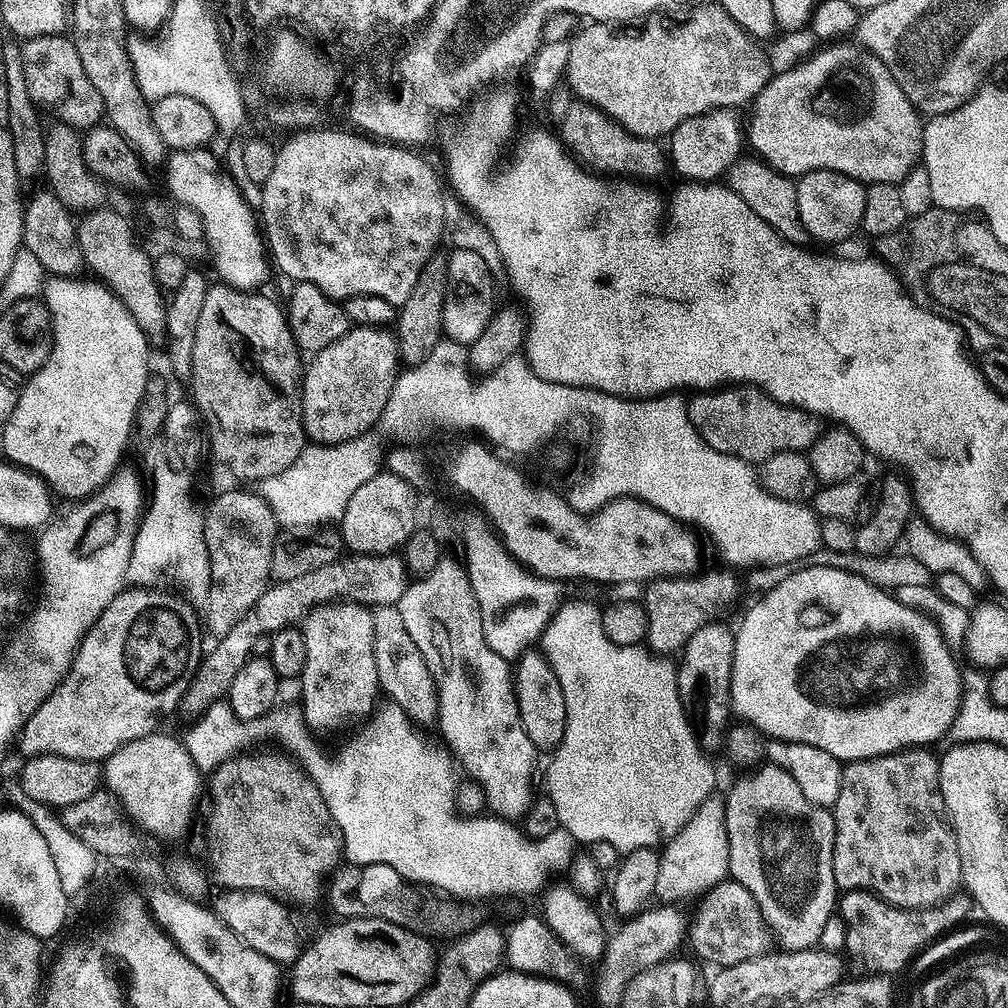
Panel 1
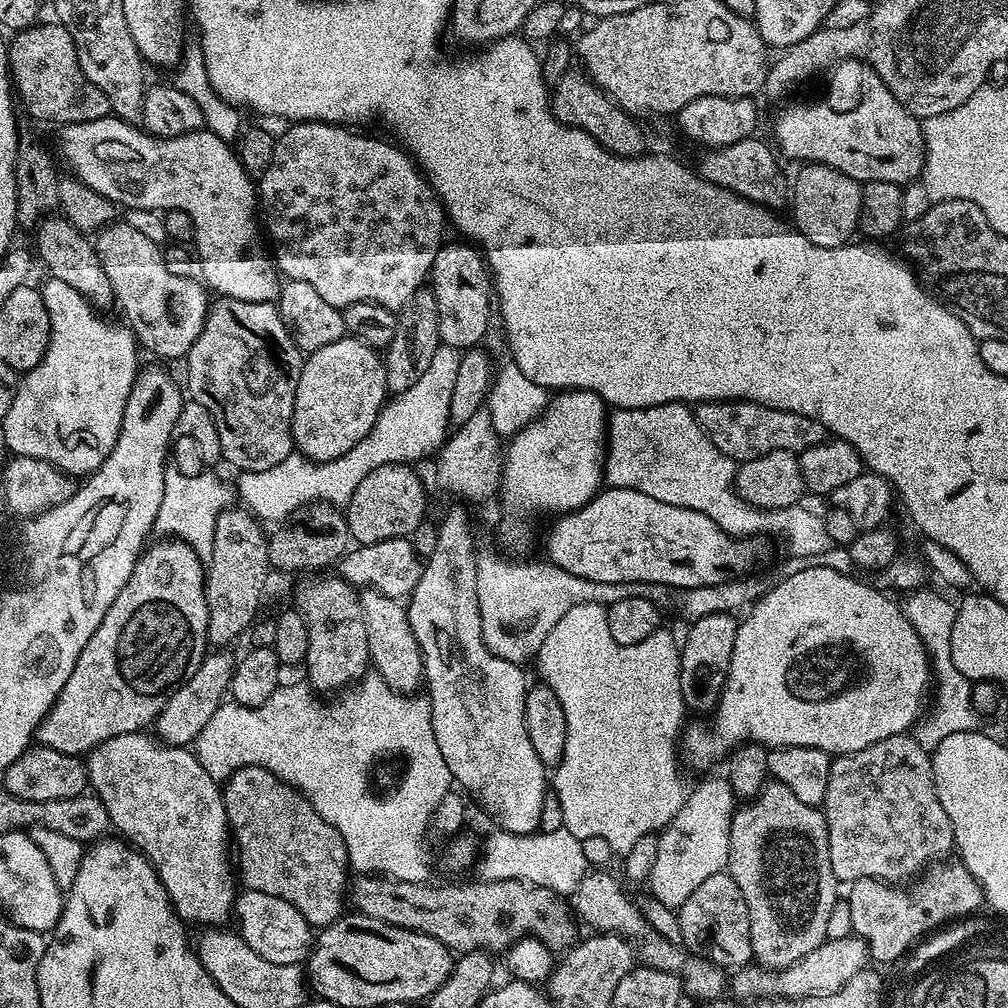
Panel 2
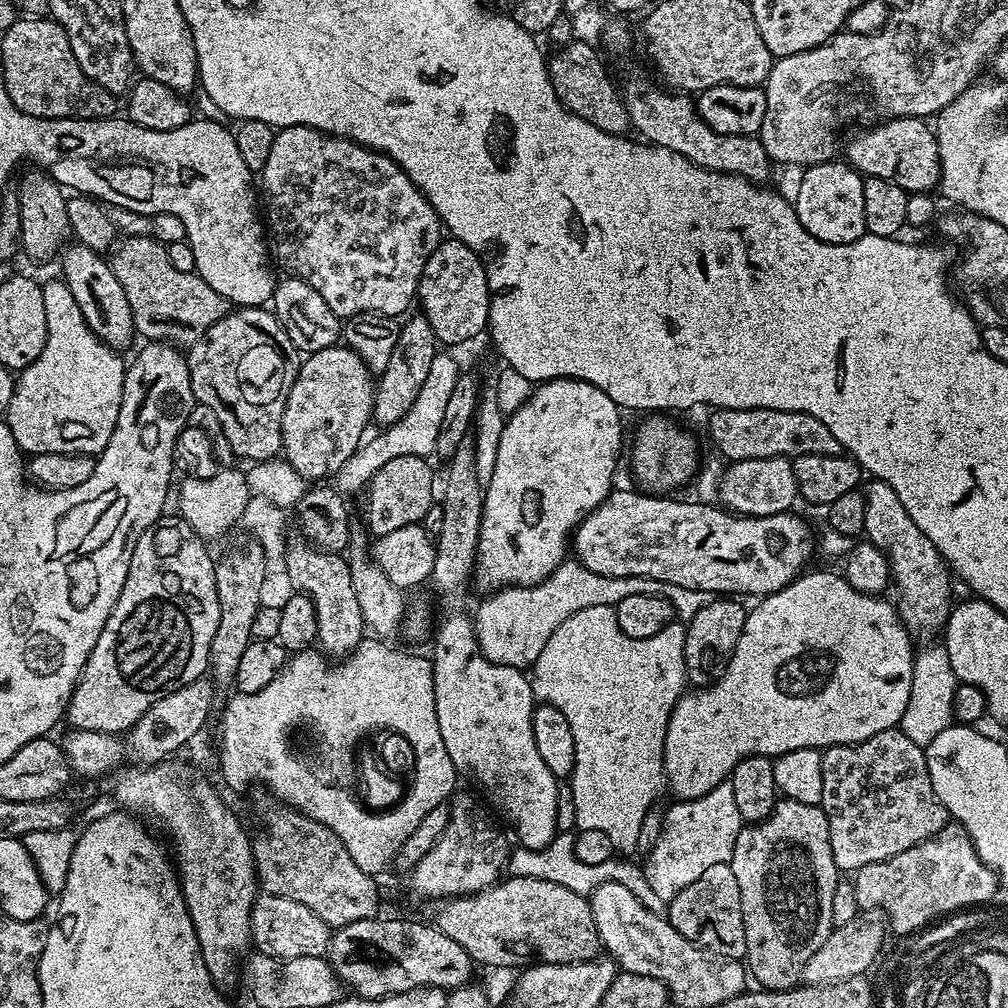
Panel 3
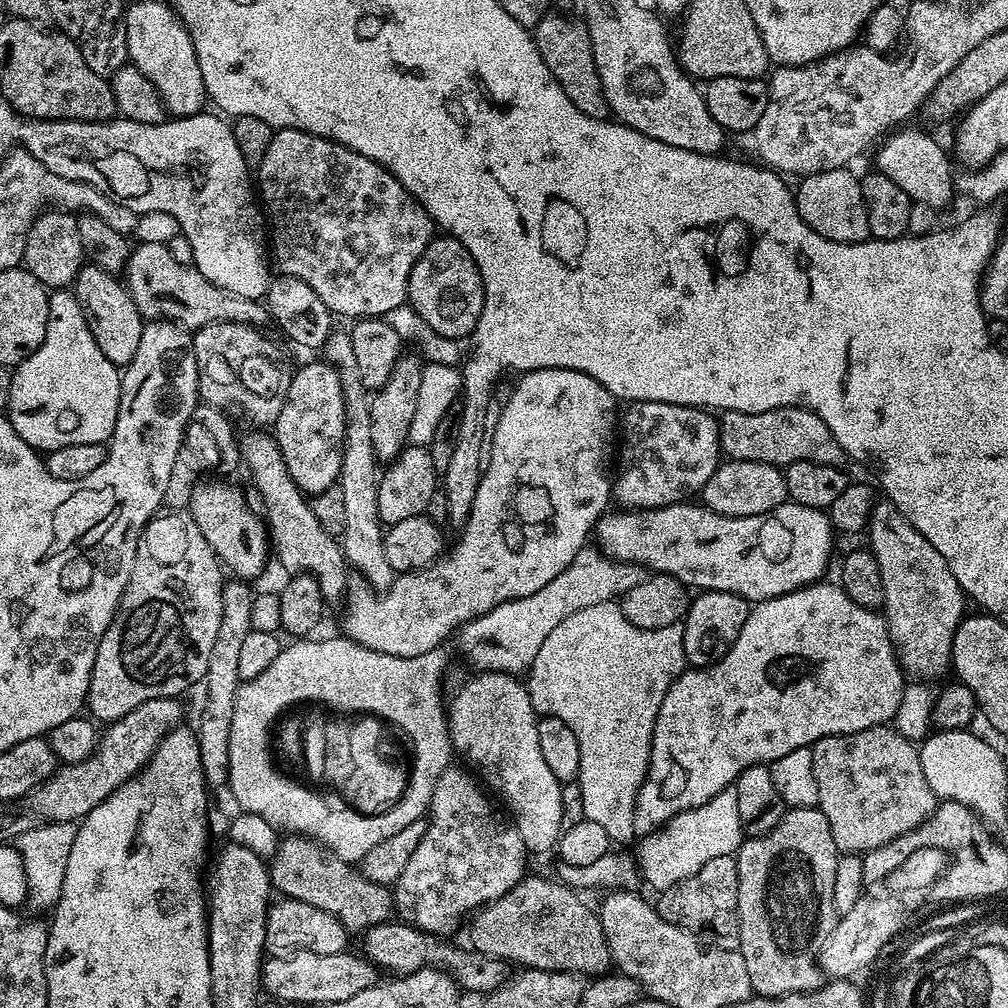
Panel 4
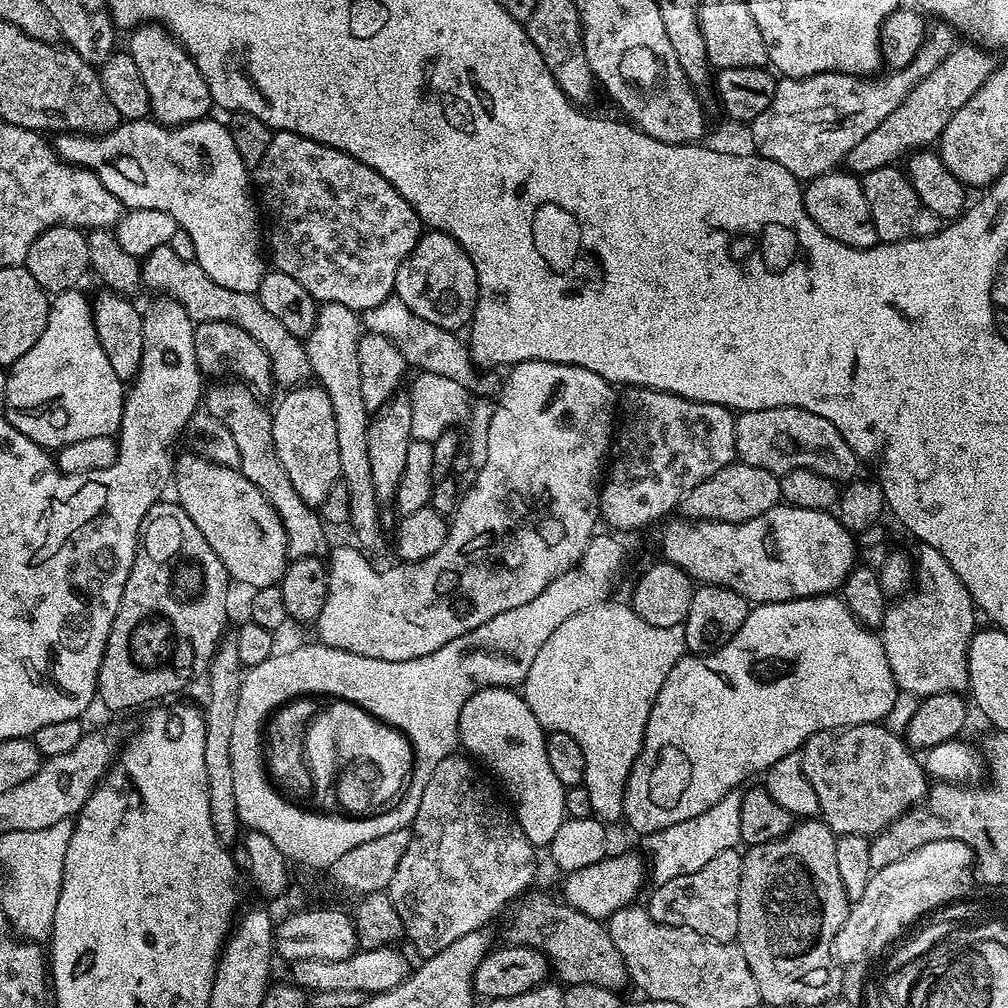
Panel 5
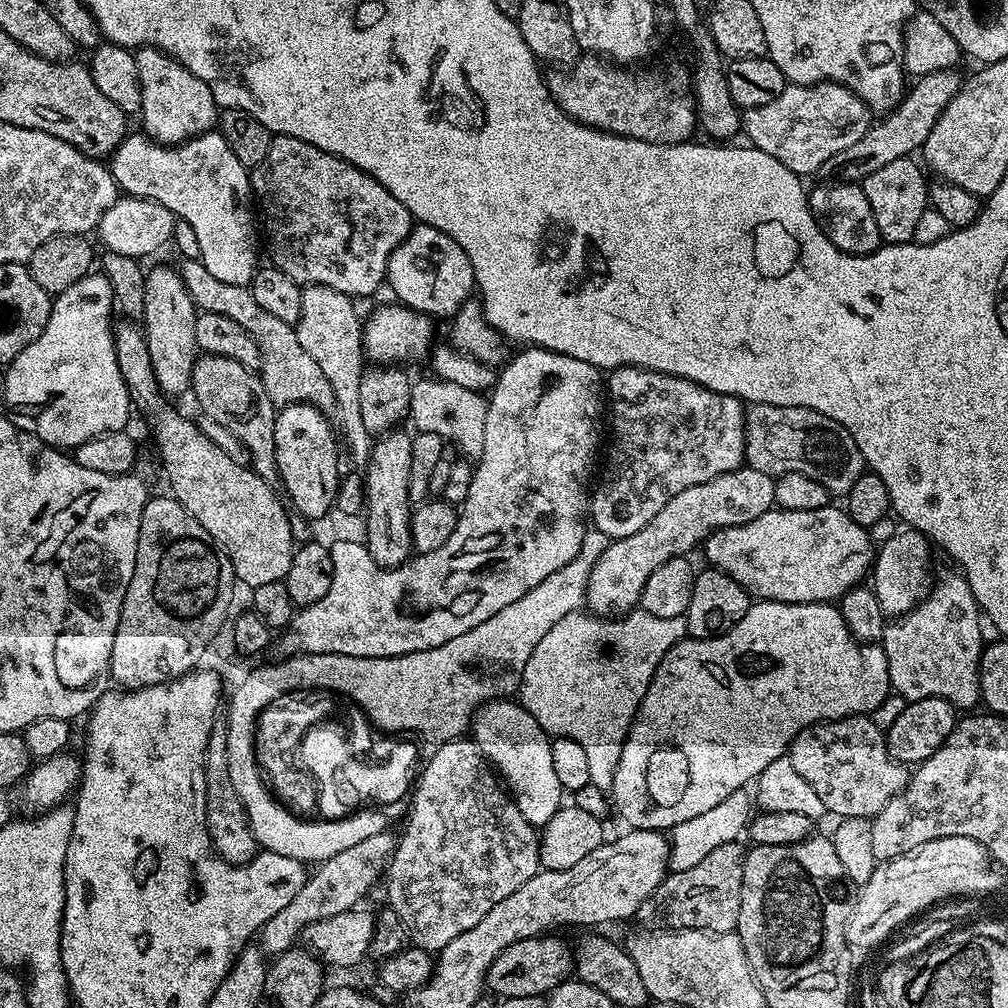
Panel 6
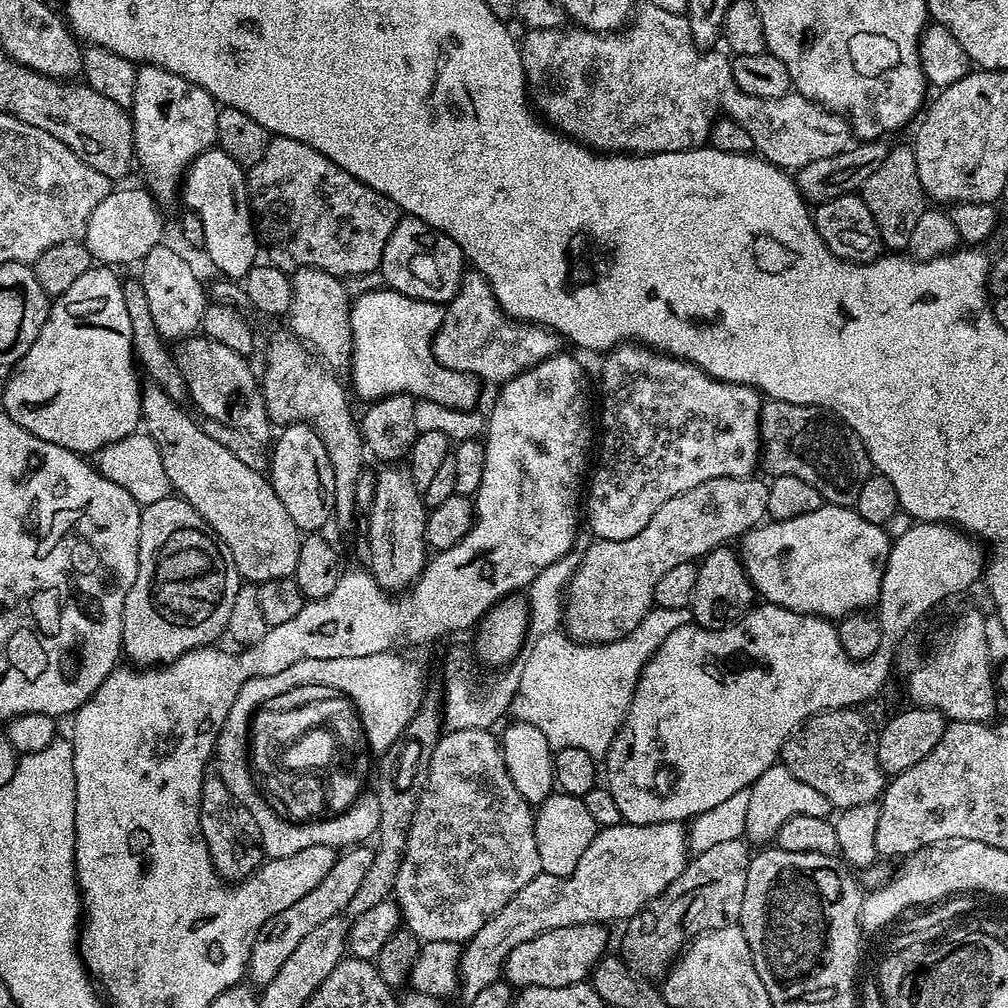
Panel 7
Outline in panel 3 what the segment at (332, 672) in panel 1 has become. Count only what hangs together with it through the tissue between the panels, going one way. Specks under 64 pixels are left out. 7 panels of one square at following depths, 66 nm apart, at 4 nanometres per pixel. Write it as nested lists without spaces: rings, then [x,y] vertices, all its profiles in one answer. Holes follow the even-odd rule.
[[[311,543],[287,545],[286,567],[290,582],[297,593],[306,595],[314,602],[318,614],[316,644],[328,658],[343,658],[353,652],[366,636],[362,610],[358,606],[358,594],[350,578],[350,566],[339,552],[326,552]]]

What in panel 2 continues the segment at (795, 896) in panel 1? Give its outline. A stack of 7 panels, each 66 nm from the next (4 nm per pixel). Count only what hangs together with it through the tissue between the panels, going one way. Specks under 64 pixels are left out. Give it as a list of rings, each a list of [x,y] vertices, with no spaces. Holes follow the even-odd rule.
[[[765,784],[757,796],[741,803],[732,814],[726,871],[738,882],[738,890],[742,890],[742,898],[746,898],[750,910],[750,940],[757,965],[773,970],[785,968],[828,939],[826,922],[838,898],[838,881],[834,870],[830,870],[828,823],[817,805],[801,802],[787,786]]]

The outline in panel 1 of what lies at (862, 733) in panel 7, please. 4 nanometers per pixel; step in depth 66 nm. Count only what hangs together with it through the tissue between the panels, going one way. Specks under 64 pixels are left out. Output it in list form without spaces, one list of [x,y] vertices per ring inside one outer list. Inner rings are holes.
[[[913,746],[843,765],[838,798],[830,809],[836,823],[832,865],[837,889],[875,892],[896,908],[919,910],[935,907],[961,887],[958,842],[944,811],[940,789],[940,761],[928,752],[927,747]]]

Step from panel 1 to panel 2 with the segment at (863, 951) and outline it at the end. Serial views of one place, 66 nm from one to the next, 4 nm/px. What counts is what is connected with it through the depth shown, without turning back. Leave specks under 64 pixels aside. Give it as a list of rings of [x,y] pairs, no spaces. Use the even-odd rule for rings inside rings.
[[[948,862],[933,863],[919,879],[907,886],[874,878],[851,881],[849,888],[852,889],[846,893],[850,906],[850,926],[853,933],[868,945],[869,957],[877,960],[877,965],[888,966],[899,961],[896,959],[900,955],[903,957],[912,943],[923,940],[949,922],[959,921],[959,916],[968,916],[985,907],[980,881],[972,877],[970,870],[959,862],[944,863]]]

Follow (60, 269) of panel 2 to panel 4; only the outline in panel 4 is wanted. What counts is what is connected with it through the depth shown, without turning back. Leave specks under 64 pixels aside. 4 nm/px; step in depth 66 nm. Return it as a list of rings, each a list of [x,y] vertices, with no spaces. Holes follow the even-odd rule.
[[[85,263],[76,275],[74,295],[86,318],[86,326],[90,326],[90,334],[94,334],[94,342],[98,342],[98,350],[102,350],[112,364],[126,366],[134,354],[138,354],[146,321],[138,306],[134,306],[134,298],[130,298],[127,287],[116,280],[119,279],[113,273],[102,270],[97,264]]]

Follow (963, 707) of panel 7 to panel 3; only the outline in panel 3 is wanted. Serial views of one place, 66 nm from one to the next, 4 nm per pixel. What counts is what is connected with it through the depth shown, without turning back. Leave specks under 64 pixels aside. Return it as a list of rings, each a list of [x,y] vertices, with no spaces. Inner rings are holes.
[[[875,478],[869,479],[866,484],[866,522],[863,535],[867,543],[884,549],[888,556],[888,564],[892,568],[891,583],[896,588],[897,600],[894,607],[900,614],[900,621],[909,633],[936,632],[945,627],[950,611],[948,599],[952,596],[952,584],[948,581],[949,569],[943,558],[938,554],[934,542],[914,526],[914,518],[906,514],[906,506],[902,506],[898,494],[886,486],[886,482]]]

